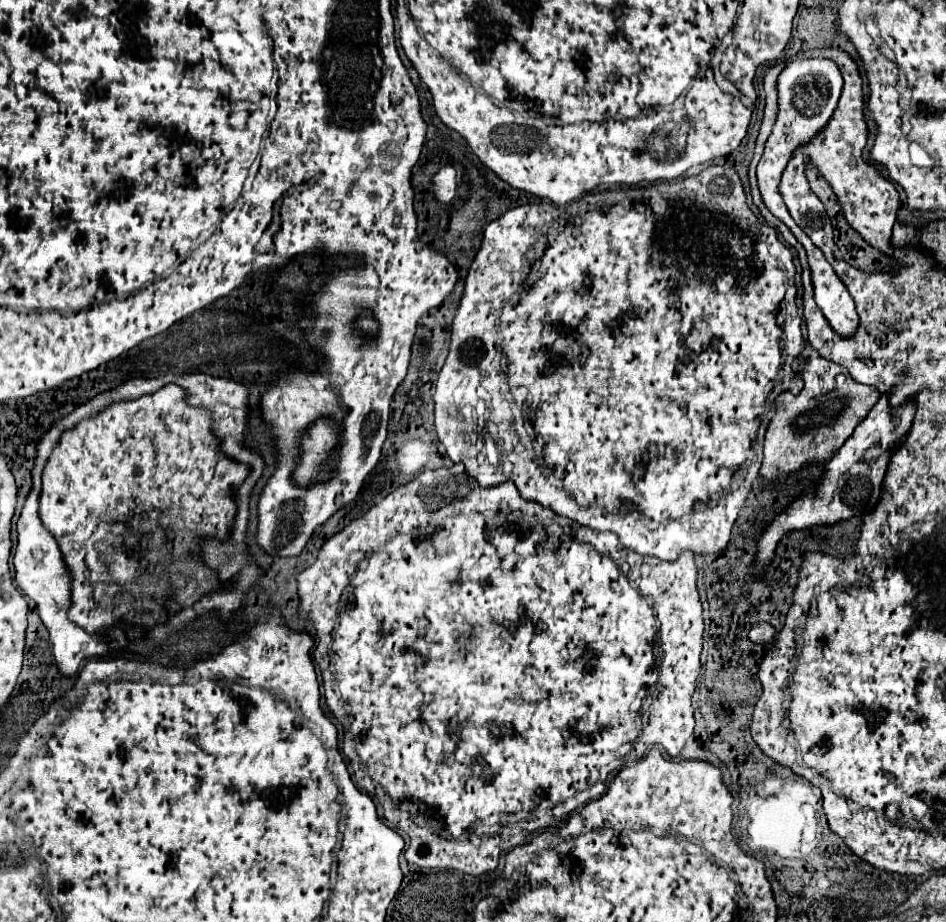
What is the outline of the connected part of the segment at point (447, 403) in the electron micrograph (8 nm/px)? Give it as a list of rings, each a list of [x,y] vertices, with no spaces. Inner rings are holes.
[[[709,166],[697,176],[683,180],[591,192],[589,196],[573,200],[561,208],[549,202],[511,208],[485,228],[483,244],[465,278],[465,292],[451,324],[451,352],[439,372],[435,390],[435,428],[439,440],[445,446],[447,456],[453,462],[465,464],[467,472],[483,488],[513,480],[523,498],[539,502],[541,506],[551,508],[559,516],[571,518],[581,526],[613,532],[619,536],[623,546],[635,550],[637,554],[655,556],[659,560],[677,560],[677,556],[685,550],[695,554],[721,554],[723,548],[727,548],[739,510],[751,492],[751,482],[759,474],[765,430],[775,414],[773,392],[777,398],[781,392],[797,394],[801,390],[801,376],[799,370],[793,370],[793,360],[801,356],[805,342],[801,336],[801,318],[797,316],[797,306],[793,304],[795,296],[795,264],[789,248],[777,240],[771,226],[761,222],[751,212],[737,172],[727,166]],[[785,322],[791,326],[791,340],[787,340]],[[487,374],[489,378],[505,378],[513,400],[517,406],[523,406],[525,414],[529,414],[527,424],[533,428],[533,432],[529,432],[533,460],[539,460],[533,470],[513,470],[513,464],[509,468],[503,464],[489,464],[483,442],[475,442],[475,426],[465,424],[461,416],[461,408],[477,404],[477,382],[485,380]]]

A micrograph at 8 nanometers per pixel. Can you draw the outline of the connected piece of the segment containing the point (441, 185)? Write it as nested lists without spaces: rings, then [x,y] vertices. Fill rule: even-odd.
[[[443,166],[433,178],[433,182],[435,182],[435,190],[433,190],[435,198],[439,202],[451,202],[457,189],[456,171],[451,166]]]

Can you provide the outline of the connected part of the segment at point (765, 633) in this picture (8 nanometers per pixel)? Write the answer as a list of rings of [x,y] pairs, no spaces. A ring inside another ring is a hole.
[[[759,624],[759,626],[753,626],[753,628],[749,630],[749,640],[751,640],[751,642],[769,644],[769,642],[773,642],[773,636],[775,636],[775,630],[773,630],[773,626],[769,626],[769,624]]]

